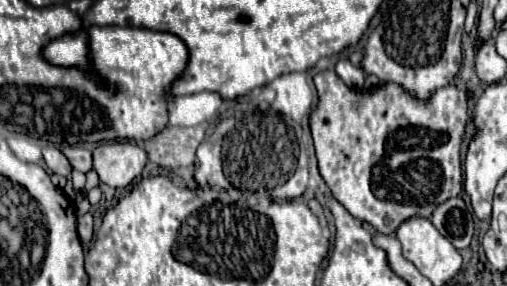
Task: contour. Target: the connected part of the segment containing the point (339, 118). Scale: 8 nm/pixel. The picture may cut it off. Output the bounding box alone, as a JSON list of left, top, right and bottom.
[309,71,467,235]

